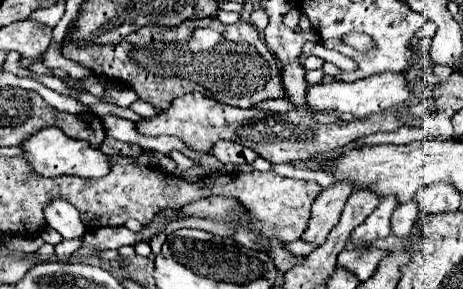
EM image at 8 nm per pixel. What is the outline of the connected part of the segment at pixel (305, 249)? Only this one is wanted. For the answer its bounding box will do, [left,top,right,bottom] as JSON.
[283,239,315,256]

